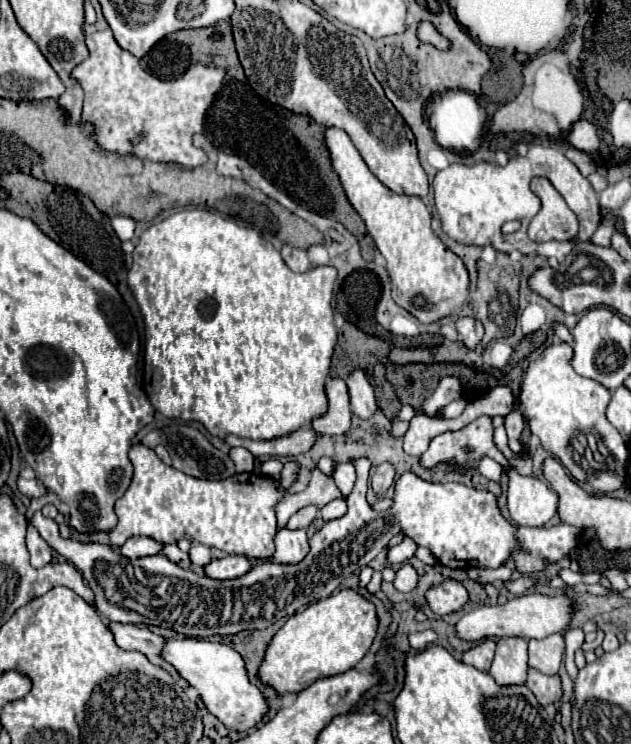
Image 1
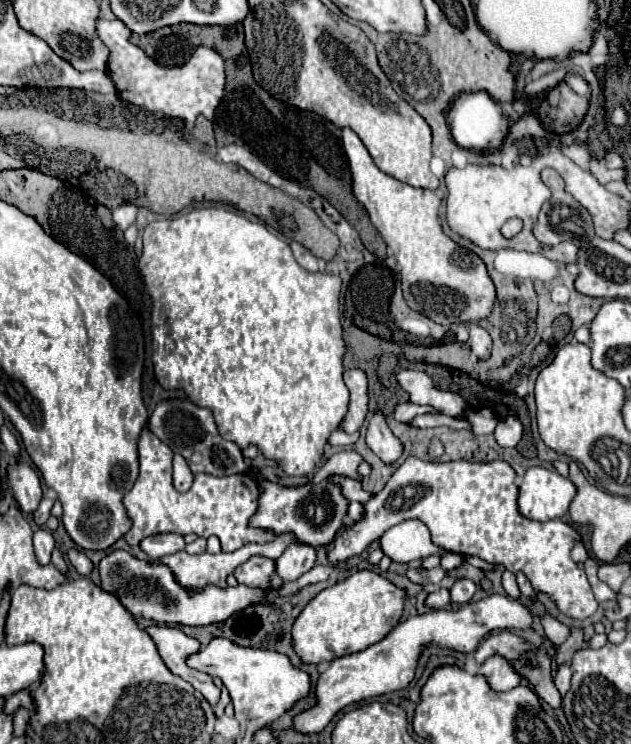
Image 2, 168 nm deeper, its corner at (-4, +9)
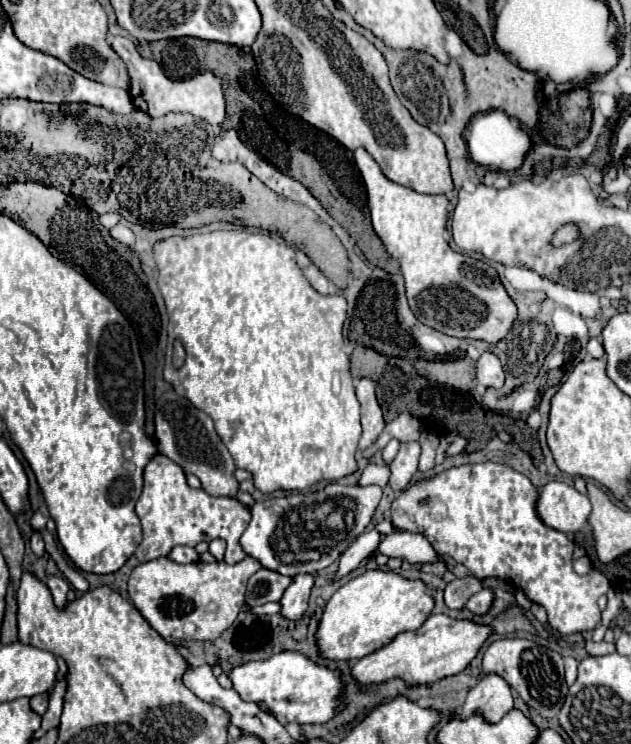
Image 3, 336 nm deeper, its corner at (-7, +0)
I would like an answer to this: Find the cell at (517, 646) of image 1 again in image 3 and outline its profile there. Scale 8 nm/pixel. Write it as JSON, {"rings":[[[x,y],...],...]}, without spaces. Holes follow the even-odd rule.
{"rings":[[[486,674],[466,696],[462,718],[468,718],[474,710],[480,710],[490,722],[498,722],[508,710],[514,708],[512,688],[498,674]]]}

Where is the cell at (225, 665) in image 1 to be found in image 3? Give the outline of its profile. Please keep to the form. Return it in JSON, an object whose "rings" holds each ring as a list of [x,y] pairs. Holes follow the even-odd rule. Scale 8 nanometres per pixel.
{"rings":[[[280,652],[268,660],[234,666],[228,672],[228,678],[232,680],[232,688],[240,694],[244,702],[260,704],[284,726],[290,722],[298,724],[328,722],[334,716],[336,706],[340,704],[340,690],[342,690],[340,674],[316,666],[298,652]]]}

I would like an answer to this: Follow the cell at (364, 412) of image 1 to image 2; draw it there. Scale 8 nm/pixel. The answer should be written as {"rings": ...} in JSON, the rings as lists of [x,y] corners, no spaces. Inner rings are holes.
{"rings":[[[379,411],[369,415],[369,427],[367,427],[365,439],[367,439],[367,445],[371,447],[371,451],[385,465],[395,463],[403,453],[403,443],[391,433],[391,429],[385,423],[383,413],[379,413]]]}

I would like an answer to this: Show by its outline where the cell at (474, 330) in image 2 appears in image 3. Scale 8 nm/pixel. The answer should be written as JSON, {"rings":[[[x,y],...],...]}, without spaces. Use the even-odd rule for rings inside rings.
{"rings":[[[482,352],[480,360],[476,362],[476,380],[486,388],[500,388],[504,384],[504,368],[496,354]]]}

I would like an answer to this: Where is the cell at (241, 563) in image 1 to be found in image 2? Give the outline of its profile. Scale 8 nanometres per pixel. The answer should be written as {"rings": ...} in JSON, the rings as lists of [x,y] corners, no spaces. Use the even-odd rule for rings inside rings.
{"rings":[[[259,555],[251,557],[247,563],[235,569],[237,581],[247,587],[263,587],[263,589],[271,587],[271,581],[275,575],[277,575],[275,561],[267,557],[259,557]]]}

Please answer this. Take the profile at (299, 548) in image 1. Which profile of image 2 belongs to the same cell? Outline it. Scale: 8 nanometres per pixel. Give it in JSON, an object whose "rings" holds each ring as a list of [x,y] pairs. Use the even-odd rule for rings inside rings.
{"rings":[[[293,541],[277,559],[277,575],[281,581],[297,581],[315,565],[315,549]]]}

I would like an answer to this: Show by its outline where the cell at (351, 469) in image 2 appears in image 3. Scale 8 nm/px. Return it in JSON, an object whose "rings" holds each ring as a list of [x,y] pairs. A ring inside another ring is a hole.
{"rings":[[[368,464],[362,472],[360,472],[360,478],[358,478],[358,486],[370,486],[370,484],[376,484],[376,486],[386,486],[388,484],[388,468],[386,466],[376,466],[376,464]]]}

